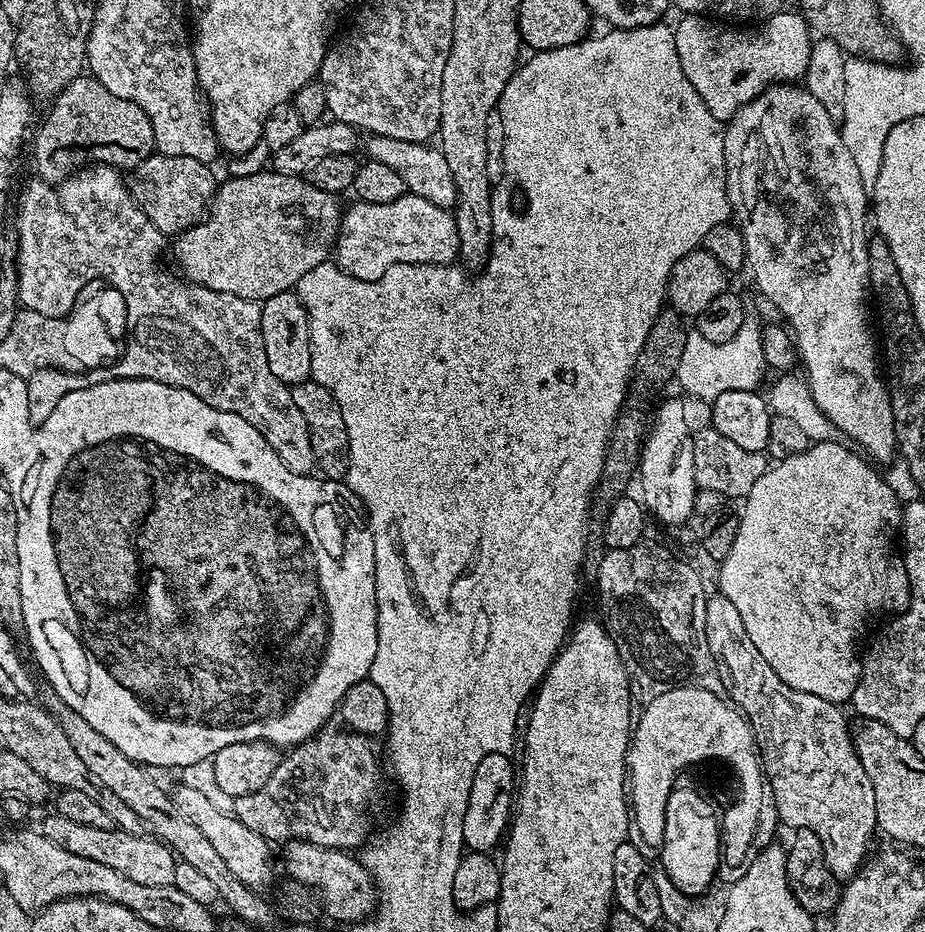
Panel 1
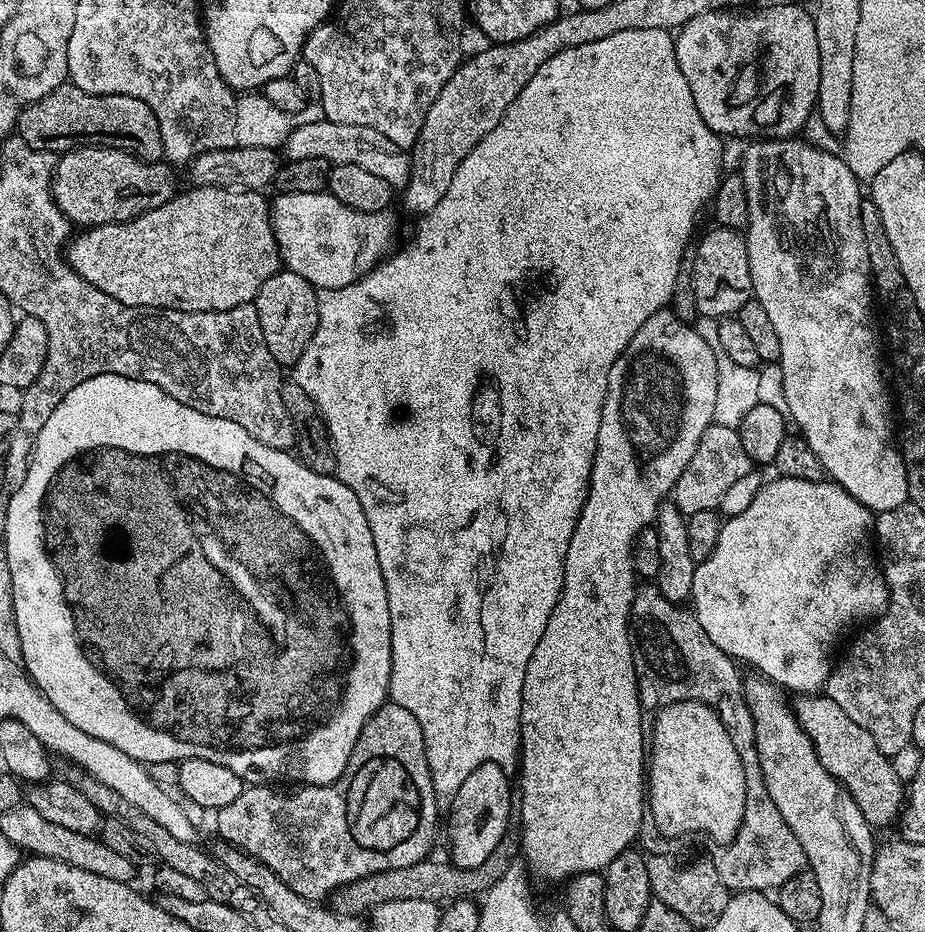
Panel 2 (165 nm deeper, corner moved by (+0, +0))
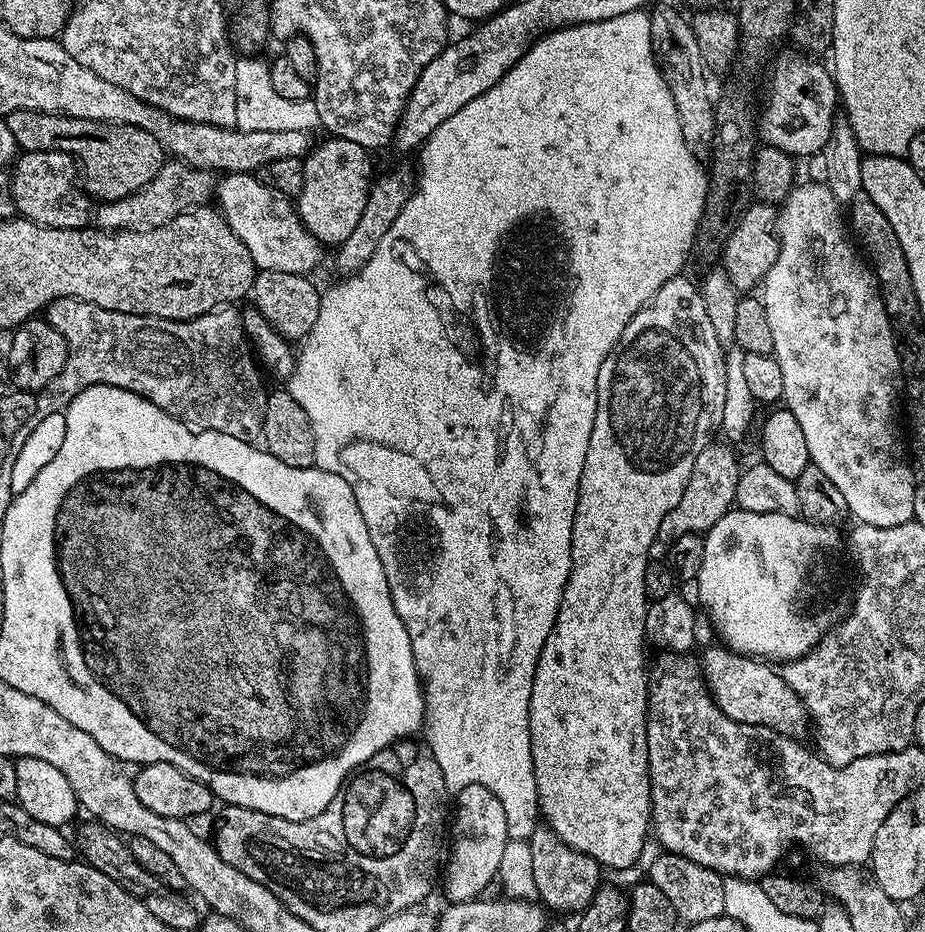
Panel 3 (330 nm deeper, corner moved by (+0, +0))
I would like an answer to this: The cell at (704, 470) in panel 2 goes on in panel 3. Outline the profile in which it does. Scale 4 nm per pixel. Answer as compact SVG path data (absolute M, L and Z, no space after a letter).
M709 442L702 454L698 454L694 470L690 470L690 482L686 482L686 490L682 490L682 499L678 501L678 506L674 506L674 510L670 510L670 514L666 514L666 518L662 518L661 541L671 542L691 532L707 534L714 522L718 522L718 518L722 518L733 507L742 464L736 461L727 443L716 443Z

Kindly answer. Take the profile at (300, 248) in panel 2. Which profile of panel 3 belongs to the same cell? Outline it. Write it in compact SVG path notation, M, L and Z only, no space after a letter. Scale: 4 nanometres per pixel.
M230 172L223 177L224 180L215 185L214 196L218 203L218 210L223 214L224 221L230 226L230 230L234 230L234 234L242 242L242 246L246 246L246 250L250 250L250 258L256 263L257 269L261 272L266 270L282 270L286 274L312 274L312 271L320 264L325 249L316 241L314 234L310 234L310 230L306 230L306 226L300 220L293 201L289 197L280 195L279 192L268 188L253 173L250 172Z

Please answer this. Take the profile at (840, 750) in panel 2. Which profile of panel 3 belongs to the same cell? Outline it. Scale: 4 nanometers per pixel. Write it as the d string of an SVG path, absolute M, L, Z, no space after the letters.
M723 646L708 648L698 656L700 674L712 693L712 701L716 707L739 724L757 724L781 732L784 736L803 737L804 723L810 717L804 710L804 703L790 690L783 675L776 672L771 663L755 656L746 656L743 652L733 652Z

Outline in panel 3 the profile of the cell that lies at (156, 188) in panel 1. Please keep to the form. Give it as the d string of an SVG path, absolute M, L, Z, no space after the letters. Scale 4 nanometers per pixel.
M21 151L12 170L10 195L15 211L23 219L51 228L83 228L93 219L93 201L81 185L76 185L77 169L69 152Z

